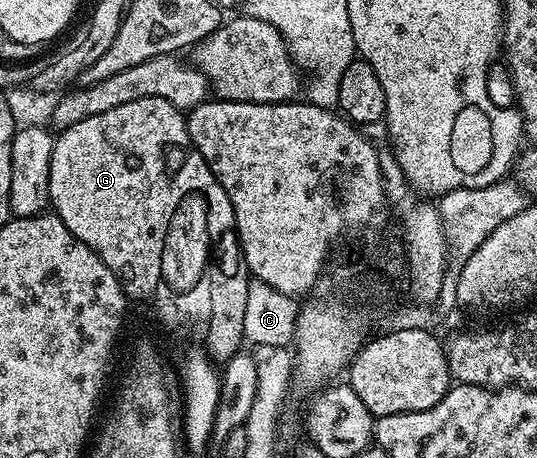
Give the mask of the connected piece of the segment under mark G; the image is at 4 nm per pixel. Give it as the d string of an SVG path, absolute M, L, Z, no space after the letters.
M142 97L138 101L126 101L126 105L118 105L114 109L106 109L106 113L98 113L94 117L86 117L74 125L63 128L55 136L50 157L50 177L48 178L48 198L51 210L66 225L66 229L77 233L83 227L92 227L87 238L90 243L100 243L100 247L108 247L108 255L112 255L112 247L120 247L120 241L134 234L132 227L144 228L146 225L170 225L176 215L188 203L198 201L203 216L202 221L220 235L215 247L216 263L224 263L228 259L228 267L220 267L212 279L220 279L224 287L220 287L220 303L216 303L216 319L212 319L212 344L207 353L213 360L227 361L241 350L240 342L245 342L243 321L245 320L247 289L250 272L244 263L240 250L240 240L236 238L236 216L234 207L230 205L228 191L214 177L206 161L192 144L189 124L185 116L170 101L162 97Z

